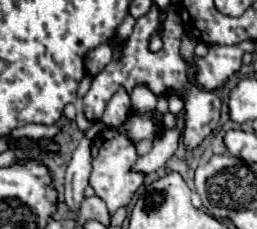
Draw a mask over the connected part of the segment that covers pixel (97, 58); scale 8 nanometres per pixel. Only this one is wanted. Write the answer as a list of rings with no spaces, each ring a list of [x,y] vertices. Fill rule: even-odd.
[[[99,44],[97,48],[93,48],[85,56],[85,68],[91,76],[95,76],[97,72],[101,72],[109,64],[111,58],[113,58],[113,46],[111,44]]]

